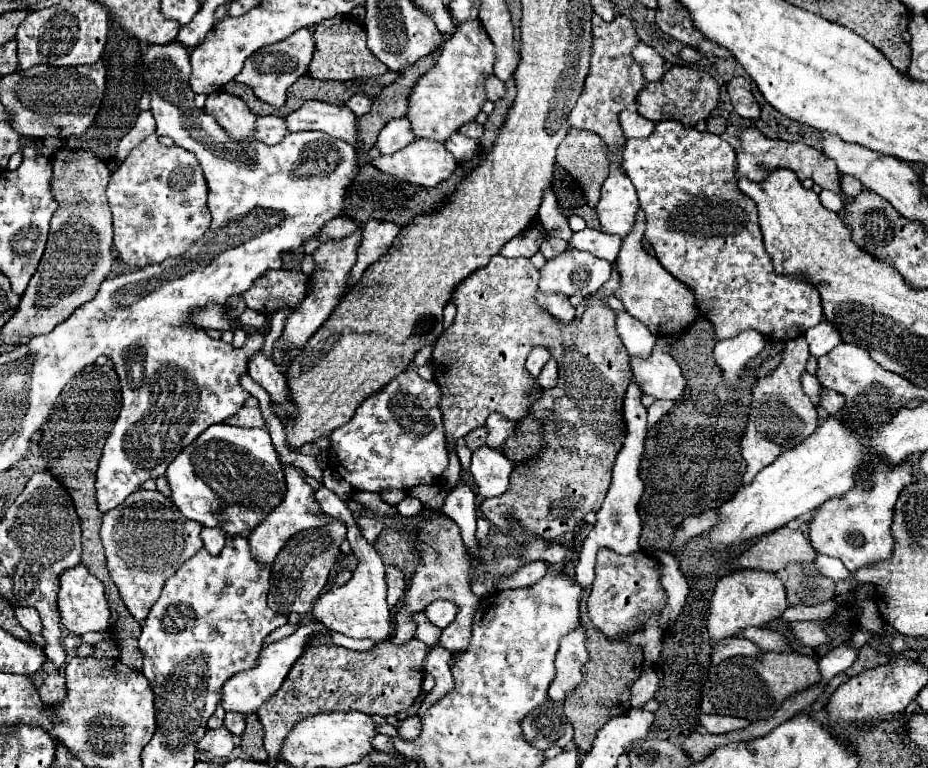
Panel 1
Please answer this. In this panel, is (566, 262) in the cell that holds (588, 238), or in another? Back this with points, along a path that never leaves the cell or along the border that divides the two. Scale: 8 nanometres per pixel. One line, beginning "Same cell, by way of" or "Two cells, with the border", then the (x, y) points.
Two cells, with the border (572, 247), (589, 252), (591, 255), (609, 261), (613, 265)

